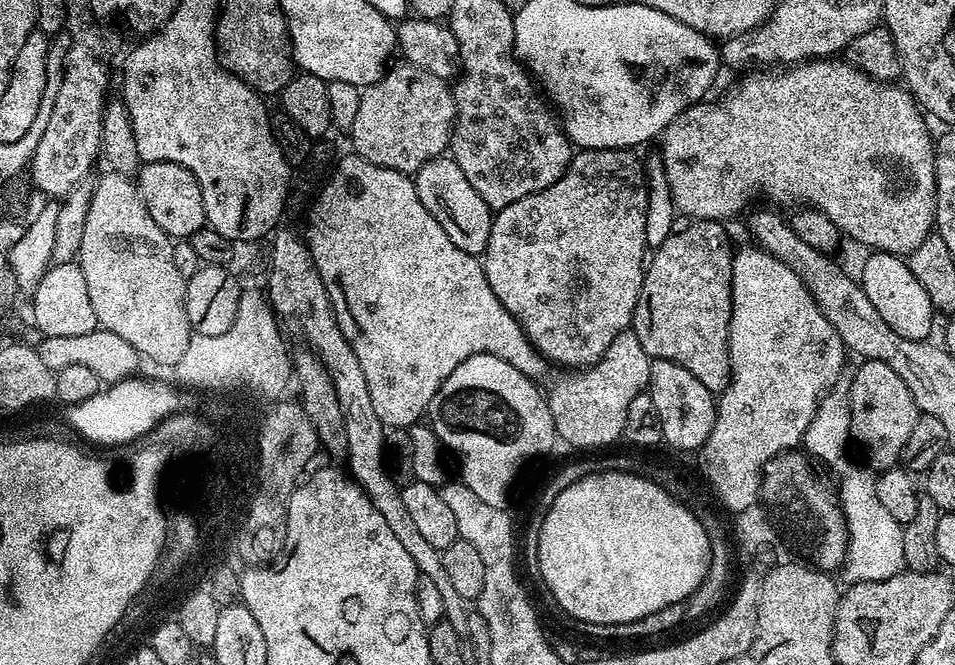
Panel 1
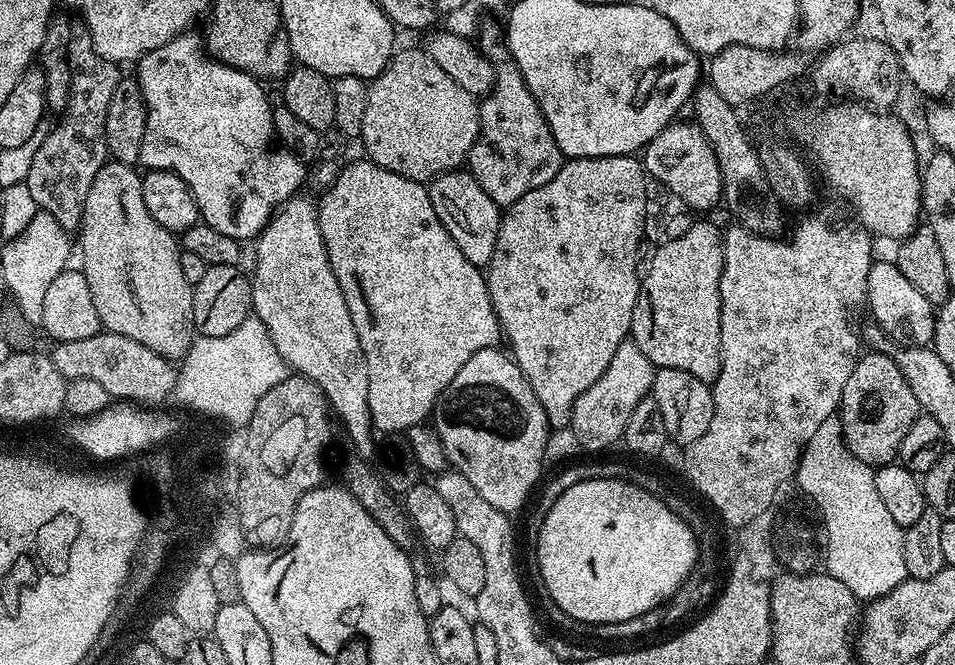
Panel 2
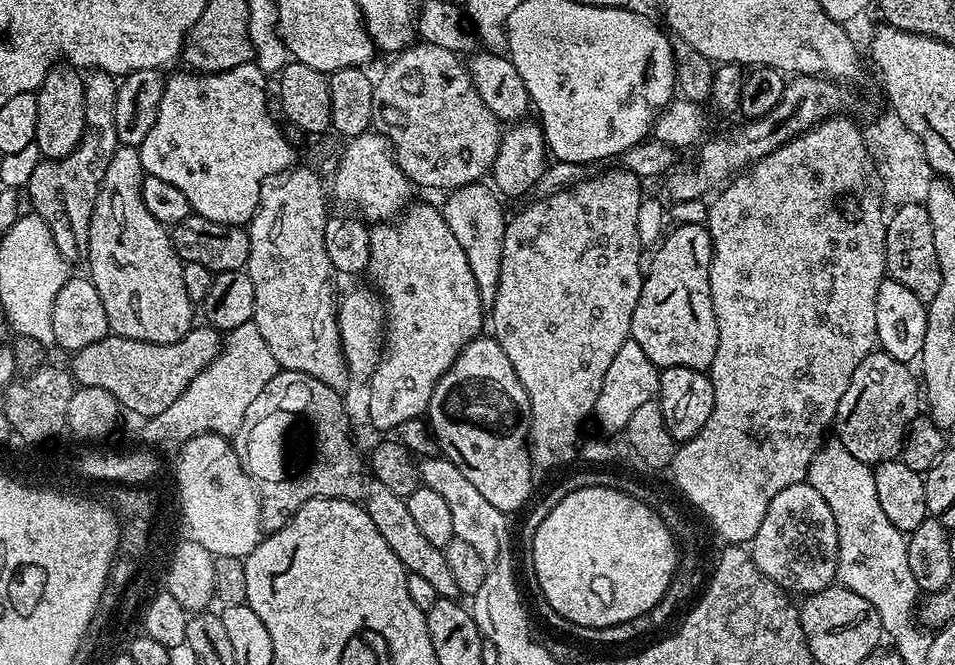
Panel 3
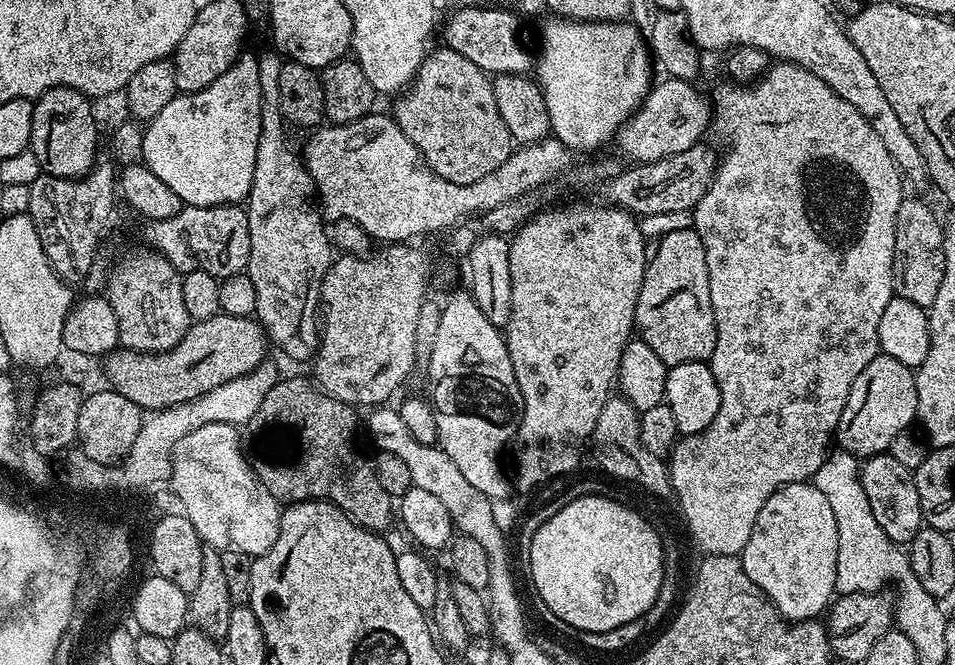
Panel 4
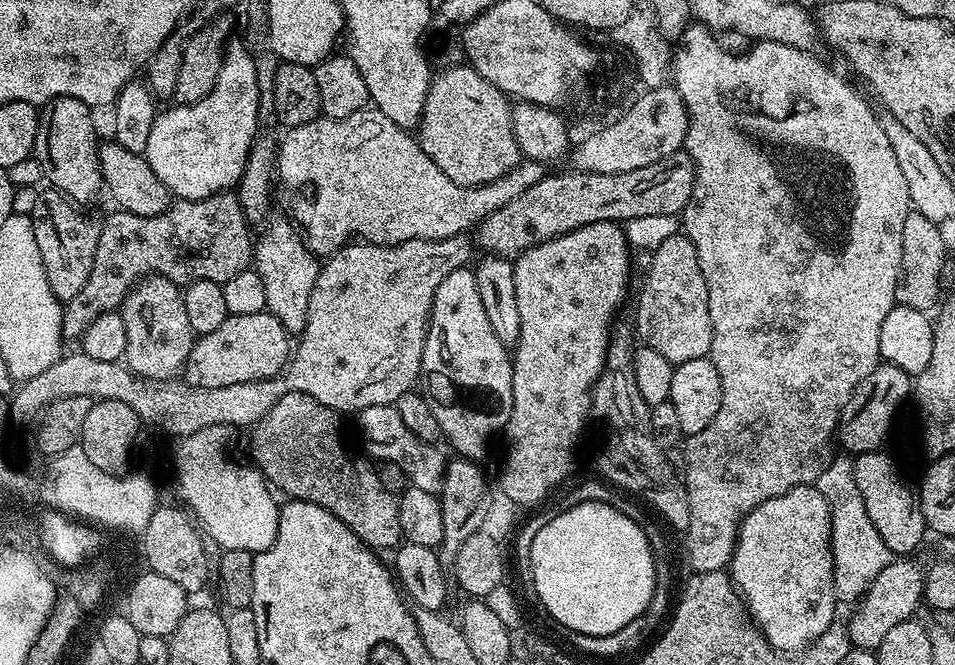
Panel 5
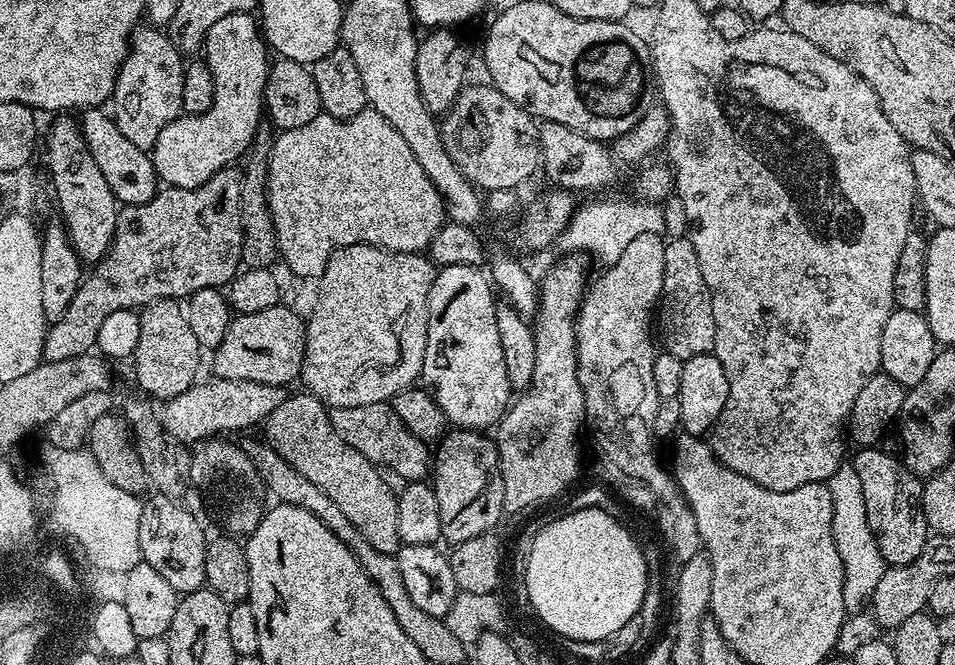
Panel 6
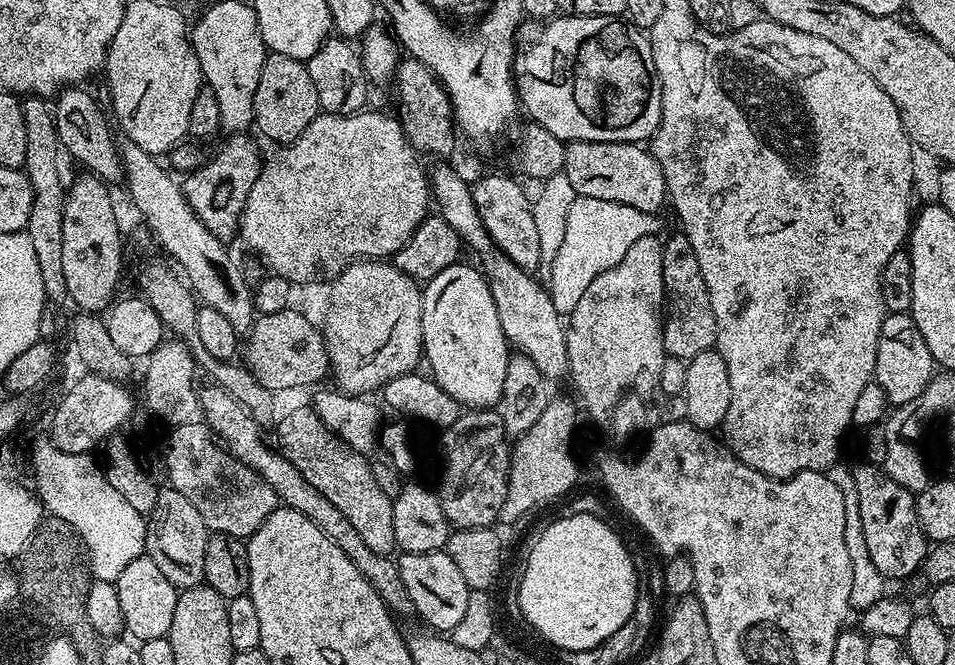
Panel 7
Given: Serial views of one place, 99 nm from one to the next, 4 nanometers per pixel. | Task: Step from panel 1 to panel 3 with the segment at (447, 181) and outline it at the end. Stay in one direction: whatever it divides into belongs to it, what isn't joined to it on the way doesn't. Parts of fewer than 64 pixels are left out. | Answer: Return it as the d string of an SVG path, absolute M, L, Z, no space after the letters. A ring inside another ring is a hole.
M484 182L453 188L445 196L448 197L445 198L444 204L442 203L442 211L446 218L446 226L450 226L454 238L458 238L458 246L466 250L466 258L470 262L470 274L474 274L481 304L490 306L496 300L498 282L502 274L506 215L504 216L504 208L500 205L501 197Z

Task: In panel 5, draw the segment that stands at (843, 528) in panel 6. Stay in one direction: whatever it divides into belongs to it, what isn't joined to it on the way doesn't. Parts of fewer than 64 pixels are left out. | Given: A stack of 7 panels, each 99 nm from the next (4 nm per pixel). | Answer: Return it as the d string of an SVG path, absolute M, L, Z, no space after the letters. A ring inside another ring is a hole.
M840 454L829 460L814 486L822 498L826 498L832 519L832 565L836 599L841 605L852 606L867 593L874 578L878 578L878 574L882 574L882 570L886 570L886 566L892 563L894 554L886 542L882 542L878 530L874 530L870 514L866 514L866 502L862 502L858 482L854 482L854 463L847 455Z

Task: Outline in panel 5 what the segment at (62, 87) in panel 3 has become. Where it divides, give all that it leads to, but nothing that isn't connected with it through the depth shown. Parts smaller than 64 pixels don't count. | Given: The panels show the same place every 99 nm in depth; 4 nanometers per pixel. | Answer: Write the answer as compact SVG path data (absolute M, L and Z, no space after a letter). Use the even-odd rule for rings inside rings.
M59 96L43 105L39 114L34 157L41 164L43 179L77 205L88 206L102 192L104 183L100 173L100 144L96 140L96 124L92 121L93 109L78 102L78 98Z

